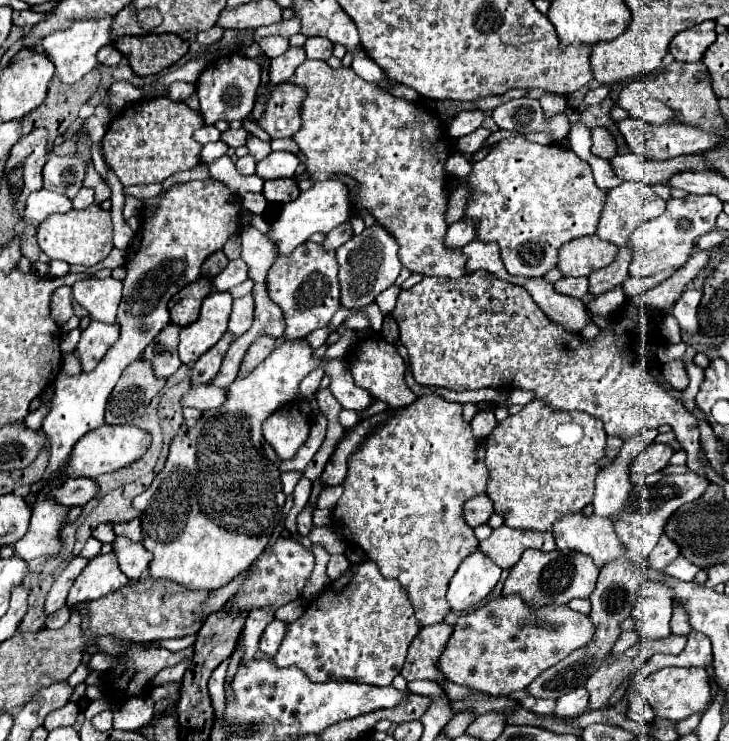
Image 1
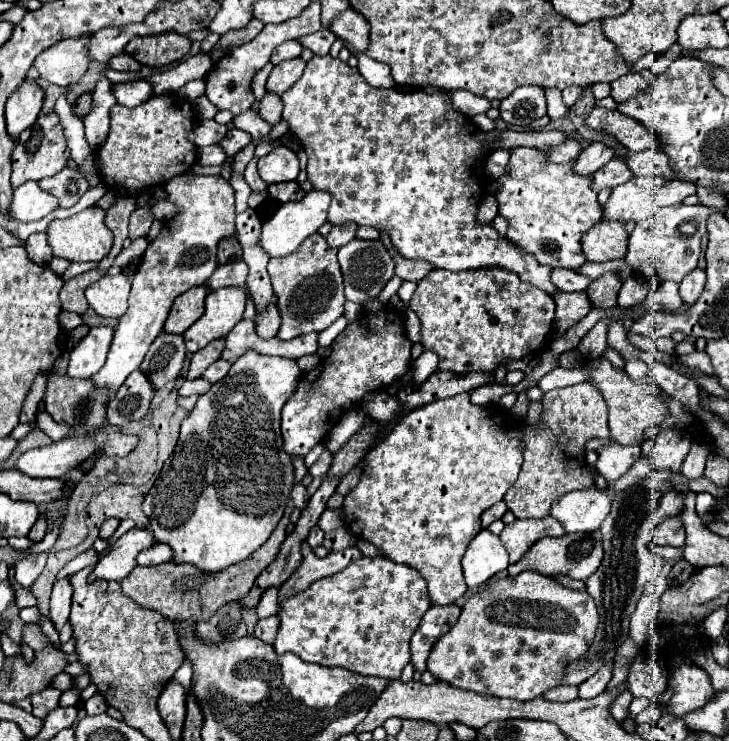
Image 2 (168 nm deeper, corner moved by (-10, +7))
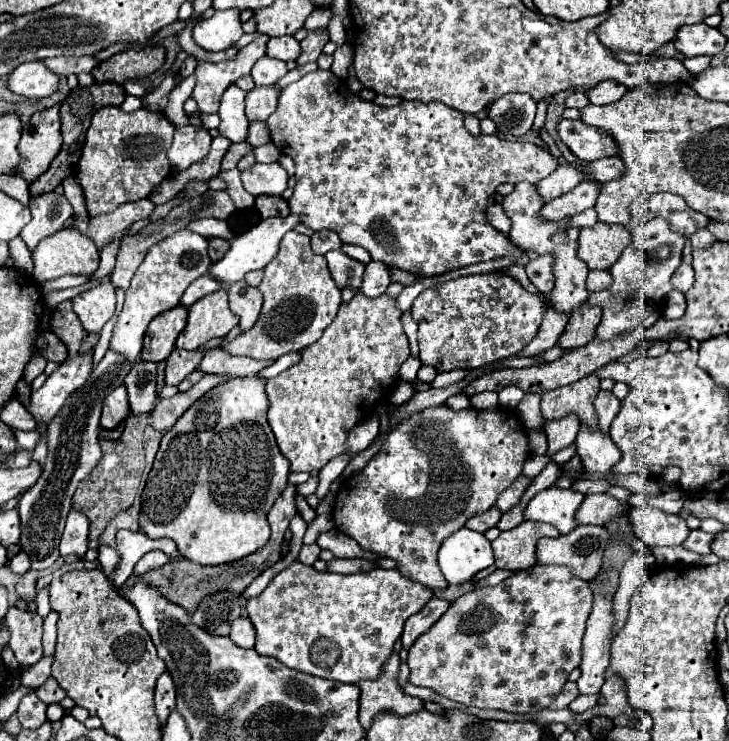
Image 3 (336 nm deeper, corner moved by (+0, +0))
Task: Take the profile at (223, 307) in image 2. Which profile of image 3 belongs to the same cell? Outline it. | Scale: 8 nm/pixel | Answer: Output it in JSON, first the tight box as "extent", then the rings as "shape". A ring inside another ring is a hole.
{"extent":[176,289,238,349],"shape":[[[224,289],[198,299],[188,309],[188,323],[176,339],[178,349],[198,349],[214,337],[226,337],[232,327],[238,325],[238,317],[228,307],[228,295]]]}

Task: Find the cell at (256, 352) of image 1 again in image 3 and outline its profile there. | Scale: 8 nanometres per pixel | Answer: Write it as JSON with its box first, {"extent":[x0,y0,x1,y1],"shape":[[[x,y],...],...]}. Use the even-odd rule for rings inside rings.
{"extent":[228,281,262,331],"shape":[[[238,281],[228,287],[228,297],[230,309],[240,317],[240,329],[248,331],[260,315],[262,293],[258,291],[258,287],[248,285],[246,281]]]}

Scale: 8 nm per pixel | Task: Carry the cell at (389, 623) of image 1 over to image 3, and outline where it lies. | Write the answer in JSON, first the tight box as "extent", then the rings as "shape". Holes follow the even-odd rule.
{"extent":[246,561,434,683],"shape":[[[294,561],[288,569],[278,573],[268,587],[254,599],[246,601],[248,619],[256,629],[254,649],[260,655],[274,657],[290,669],[298,669],[316,677],[356,683],[362,679],[376,679],[384,661],[390,657],[394,643],[402,637],[404,621],[418,613],[434,593],[412,579],[406,579],[400,571],[374,569],[356,575],[320,573],[300,561]]]}

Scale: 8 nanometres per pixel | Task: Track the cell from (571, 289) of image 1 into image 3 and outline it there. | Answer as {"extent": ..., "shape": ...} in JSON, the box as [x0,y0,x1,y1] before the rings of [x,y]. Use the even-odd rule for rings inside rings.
{"extent":[526,255,554,295],"shape":[[[538,255],[532,261],[528,261],[526,265],[526,273],[528,279],[536,285],[536,289],[542,295],[550,295],[552,287],[554,287],[554,275],[552,275],[552,255]]]}

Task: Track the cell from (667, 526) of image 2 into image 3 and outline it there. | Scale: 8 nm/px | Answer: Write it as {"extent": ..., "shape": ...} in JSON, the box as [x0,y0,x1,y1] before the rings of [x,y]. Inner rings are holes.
{"extent":[628,505,690,547],"shape":[[[640,505],[632,507],[628,515],[634,533],[648,545],[648,547],[662,547],[662,545],[680,545],[690,529],[680,515],[668,515],[658,507]]]}

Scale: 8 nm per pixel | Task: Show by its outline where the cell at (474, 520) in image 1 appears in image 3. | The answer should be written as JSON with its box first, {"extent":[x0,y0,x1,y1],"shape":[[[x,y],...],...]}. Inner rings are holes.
{"extent":[466,507,502,533],"shape":[[[492,507],[486,513],[480,513],[480,515],[470,517],[470,521],[466,521],[466,527],[472,529],[472,531],[478,531],[478,533],[486,533],[490,527],[496,527],[500,515],[502,513],[496,507]]]}

